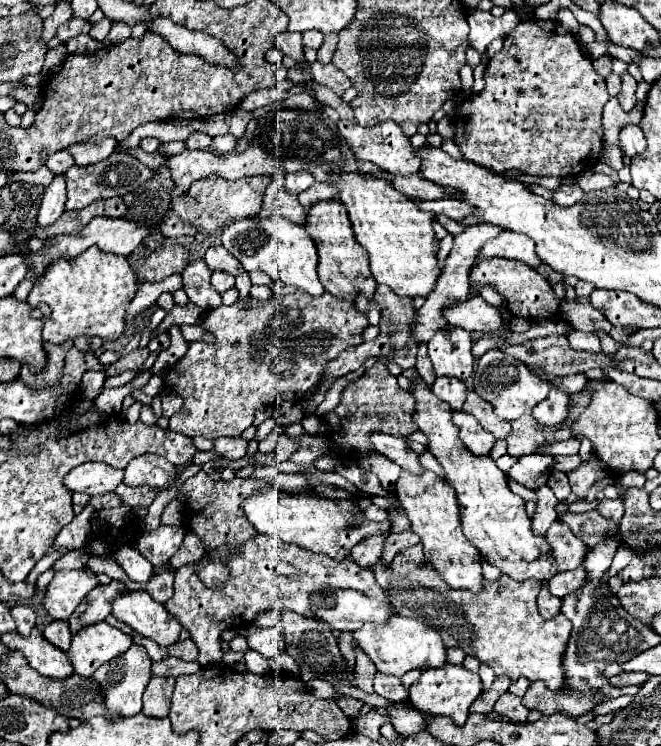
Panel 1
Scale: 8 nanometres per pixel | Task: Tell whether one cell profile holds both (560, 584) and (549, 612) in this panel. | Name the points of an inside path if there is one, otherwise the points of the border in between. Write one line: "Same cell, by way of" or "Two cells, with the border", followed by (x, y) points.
Two cells, with the border (547, 581), (548, 590), (550, 591), (550, 594), (553, 594), (554, 596), (557, 596), (558, 598), (562, 599)

